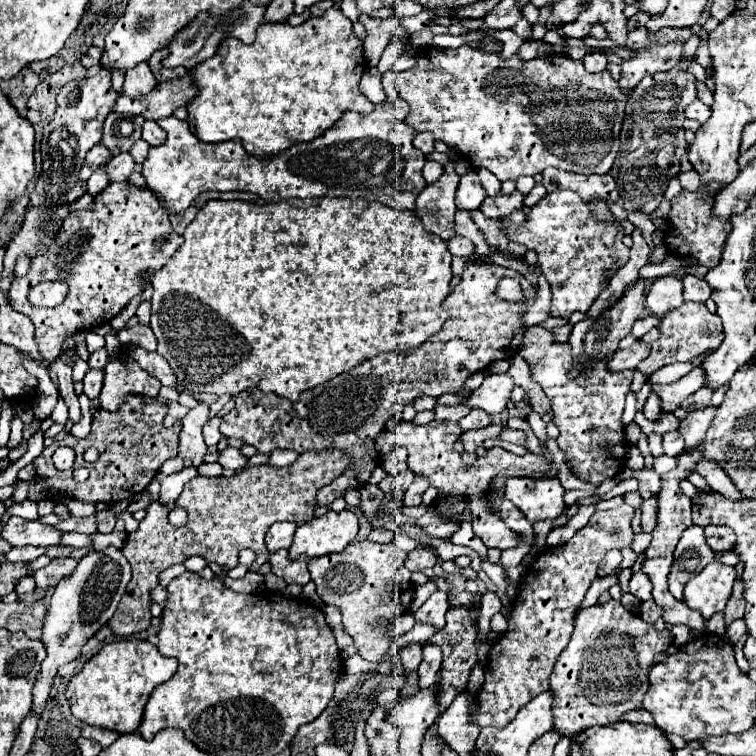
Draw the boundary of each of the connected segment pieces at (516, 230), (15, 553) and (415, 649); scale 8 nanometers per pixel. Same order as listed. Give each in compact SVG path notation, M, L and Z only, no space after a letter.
M565 189L549 193L541 203L531 207L523 225L505 225L505 235L511 241L517 241L537 253L539 269L545 275L545 279L553 291L553 301L551 301L551 309L549 309L551 317L569 319L571 313L575 313L575 311L587 313L591 309L591 305L595 303L595 299L601 295L601 291L607 289L613 265L617 263L617 267L623 267L629 261L629 247L625 247L621 241L625 235L623 227L595 219L591 209L583 203L583 199L577 193L565 191Z
M13 547L9 553L7 553L7 559L9 561L35 561L39 555L45 553L45 547Z
M411 643L401 651L401 663L405 665L407 671L417 671L417 667L419 667L419 663L423 659L421 651L423 651L423 647L419 643Z

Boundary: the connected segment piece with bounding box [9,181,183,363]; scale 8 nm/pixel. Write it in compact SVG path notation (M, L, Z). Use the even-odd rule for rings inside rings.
M127 181L109 183L95 197L93 211L73 211L65 219L49 253L31 259L29 273L11 283L11 307L33 321L39 351L43 359L51 363L61 355L61 343L67 337L81 329L89 331L105 325L119 315L127 303L143 291L143 283L149 283L151 273L161 269L181 243L183 235L177 235L171 229L169 215L159 207L153 191L135 187ZM157 237L165 239L161 247L155 247ZM141 273L145 273L143 281ZM43 281L69 283L69 295L59 307L33 307L29 303L29 289Z

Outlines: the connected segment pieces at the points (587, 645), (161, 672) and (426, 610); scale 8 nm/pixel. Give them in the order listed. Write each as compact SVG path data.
M619 601L593 605L575 617L575 629L569 645L559 655L553 675L553 729L563 737L573 737L585 727L615 723L623 713L637 709L647 693L647 669L655 653L673 643L671 631L657 631L643 623Z
M121 639L103 645L83 669L67 685L67 701L71 713L87 725L105 727L111 731L133 733L141 725L143 707L153 689L169 681L177 671L177 659L163 657L155 645L139 639Z
M437 591L413 613L413 617L415 617L417 623L429 623L429 625L437 627L437 631L439 631L439 629L445 627L445 613L447 613L447 609L449 609L447 593Z

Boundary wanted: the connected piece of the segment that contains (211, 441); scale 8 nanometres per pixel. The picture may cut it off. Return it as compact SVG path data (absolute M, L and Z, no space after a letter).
M215 417L215 419L211 419L211 421L205 423L205 427L203 427L203 437L205 437L205 443L207 443L207 445L217 445L217 443L219 443L219 439L221 439L219 425L221 425L221 417Z

